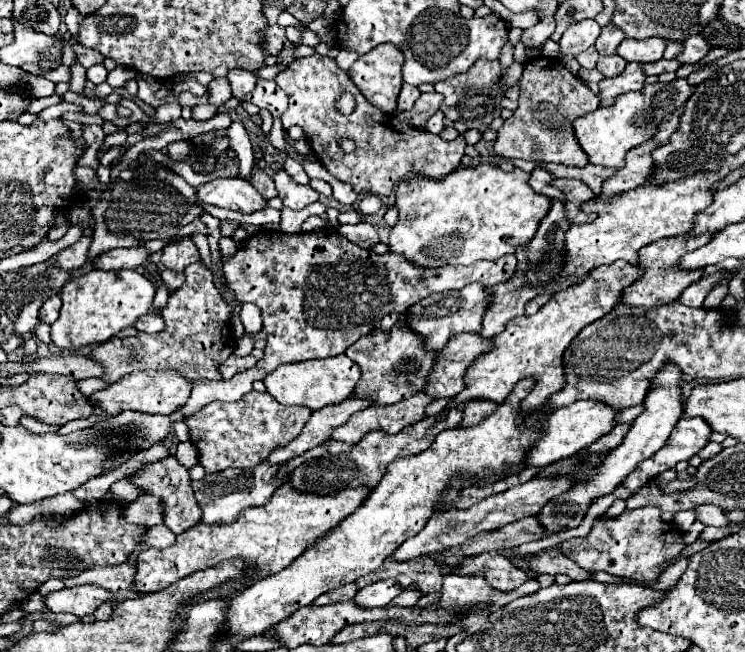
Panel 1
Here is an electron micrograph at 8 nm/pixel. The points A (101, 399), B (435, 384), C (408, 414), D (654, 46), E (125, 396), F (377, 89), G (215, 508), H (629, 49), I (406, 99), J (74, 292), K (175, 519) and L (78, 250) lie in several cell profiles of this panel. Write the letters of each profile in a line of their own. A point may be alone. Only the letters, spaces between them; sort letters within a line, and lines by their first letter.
A E
B
C
D H
F
G
I
J
K
L

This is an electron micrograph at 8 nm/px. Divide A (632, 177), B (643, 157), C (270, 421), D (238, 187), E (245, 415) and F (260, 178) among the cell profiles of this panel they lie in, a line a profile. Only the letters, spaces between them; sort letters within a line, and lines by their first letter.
A B
C E
D
F

